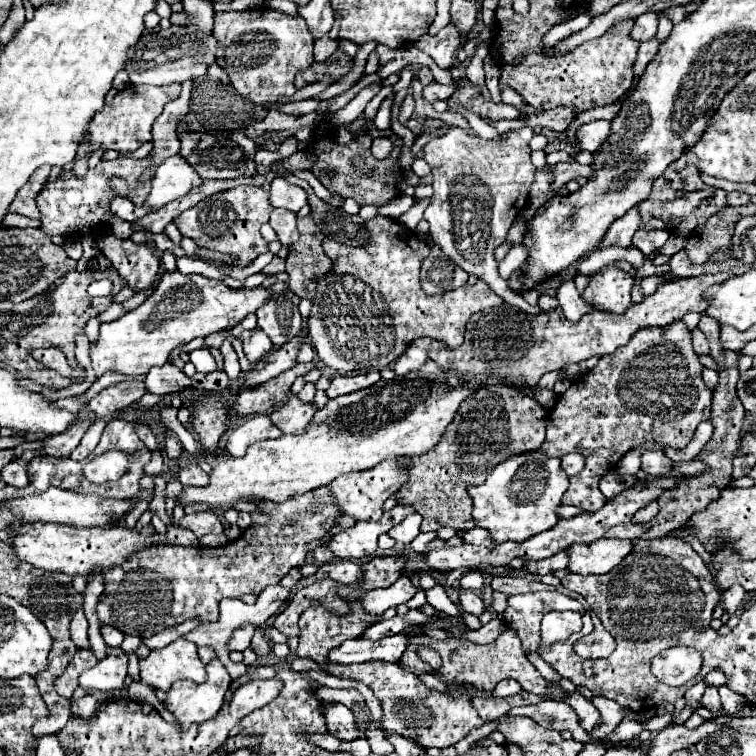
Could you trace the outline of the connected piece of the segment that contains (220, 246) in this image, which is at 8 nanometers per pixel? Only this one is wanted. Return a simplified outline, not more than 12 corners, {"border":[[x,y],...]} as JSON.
{"border":[[238,185],[174,223],[200,247],[246,267],[268,251],[268,187]]}

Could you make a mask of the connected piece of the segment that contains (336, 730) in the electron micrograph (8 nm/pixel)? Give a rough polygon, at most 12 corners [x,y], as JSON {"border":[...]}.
{"border":[[326,703],[330,735],[344,741],[358,737],[352,711],[342,703]]}

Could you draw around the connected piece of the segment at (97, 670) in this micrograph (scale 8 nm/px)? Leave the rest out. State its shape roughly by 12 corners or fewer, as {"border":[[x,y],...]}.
{"border":[[128,655],[98,661],[78,677],[86,693],[126,687]]}

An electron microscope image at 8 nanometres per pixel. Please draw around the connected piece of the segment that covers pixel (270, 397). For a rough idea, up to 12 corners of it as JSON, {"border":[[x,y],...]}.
{"border":[[298,363],[258,389],[238,395],[236,417],[268,413],[286,399],[298,375],[314,369]]}

